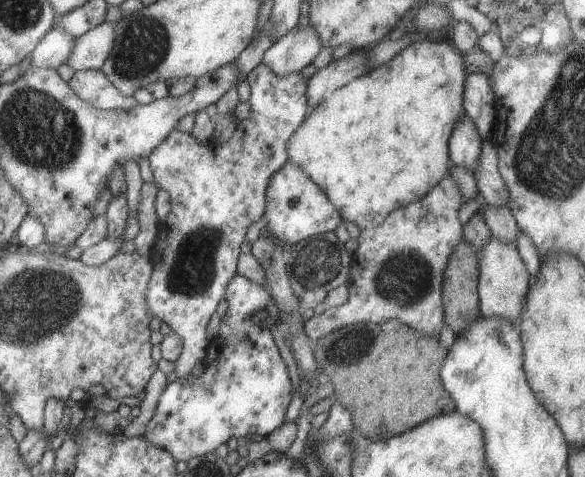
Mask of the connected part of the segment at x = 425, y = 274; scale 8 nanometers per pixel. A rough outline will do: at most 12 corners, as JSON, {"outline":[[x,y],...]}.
{"outline":[[447,169],[360,230],[347,301],[303,323],[315,343],[391,318],[437,336],[442,273],[463,238]]}

